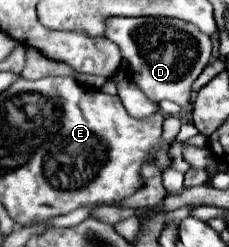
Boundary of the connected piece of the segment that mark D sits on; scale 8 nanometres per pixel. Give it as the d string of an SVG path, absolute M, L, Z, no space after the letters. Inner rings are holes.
M126 18L106 20L106 38L120 46L122 56L130 62L132 80L152 102L172 100L180 106L190 102L192 84L210 62L212 42L194 24L176 18Z

